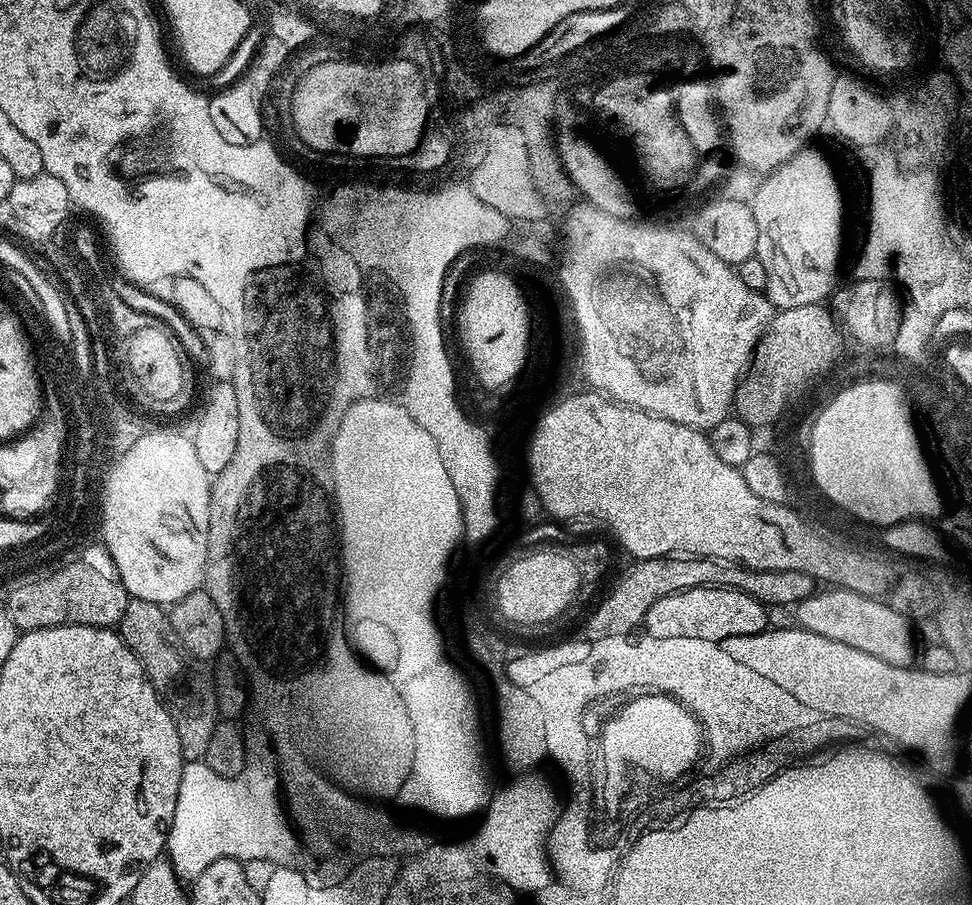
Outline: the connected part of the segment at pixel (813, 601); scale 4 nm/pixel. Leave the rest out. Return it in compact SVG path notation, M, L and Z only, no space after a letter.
M825 587L813 590L806 598L802 598L794 606L795 623L810 634L830 638L830 642L842 642L842 646L854 646L854 650L862 650L862 654L870 654L870 658L878 658L878 662L886 662L890 666L907 668L914 660L914 628L907 616L903 616L883 599L874 596L863 596L845 588Z

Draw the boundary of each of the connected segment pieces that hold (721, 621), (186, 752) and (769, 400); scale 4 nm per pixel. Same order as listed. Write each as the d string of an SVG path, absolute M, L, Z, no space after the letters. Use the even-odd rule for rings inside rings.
M691 588L658 598L646 610L643 631L654 638L702 638L719 640L749 636L769 627L765 605L736 588Z
M129 599L118 621L118 631L127 648L132 649L132 653L140 660L148 685L166 705L168 717L174 722L174 730L178 734L180 753L184 755L185 761L196 762L203 757L206 745L210 742L210 734L218 722L215 689L209 673L204 673L199 663L193 662L170 643L165 622L161 605L155 604L153 608L148 608L148 604L138 604Z
M823 303L779 309L768 324L768 329L761 334L756 351L752 353L751 361L736 386L735 415L746 422L768 420L768 417L775 416L783 394L788 393L796 384L807 381L813 373L835 365L841 359L840 336L842 337L842 329L835 315Z

